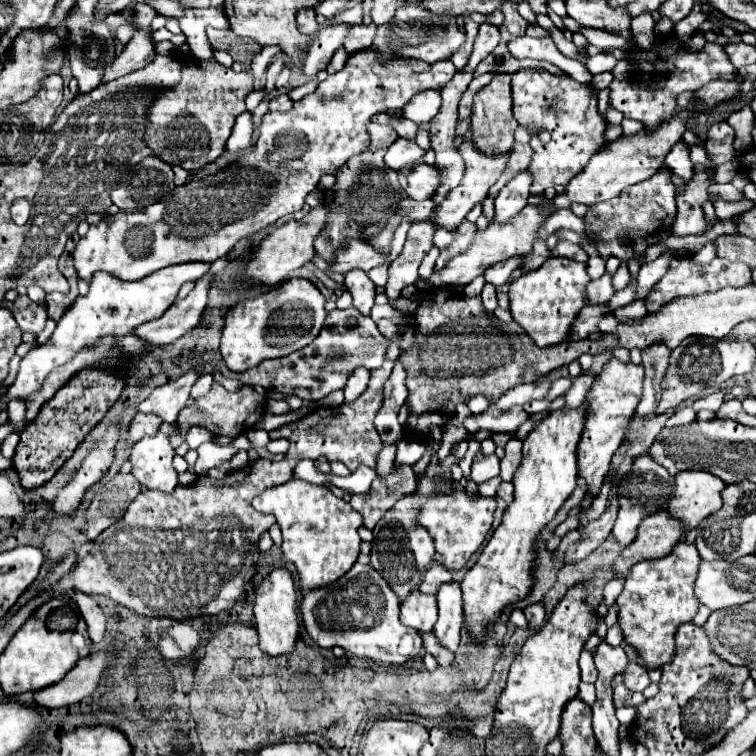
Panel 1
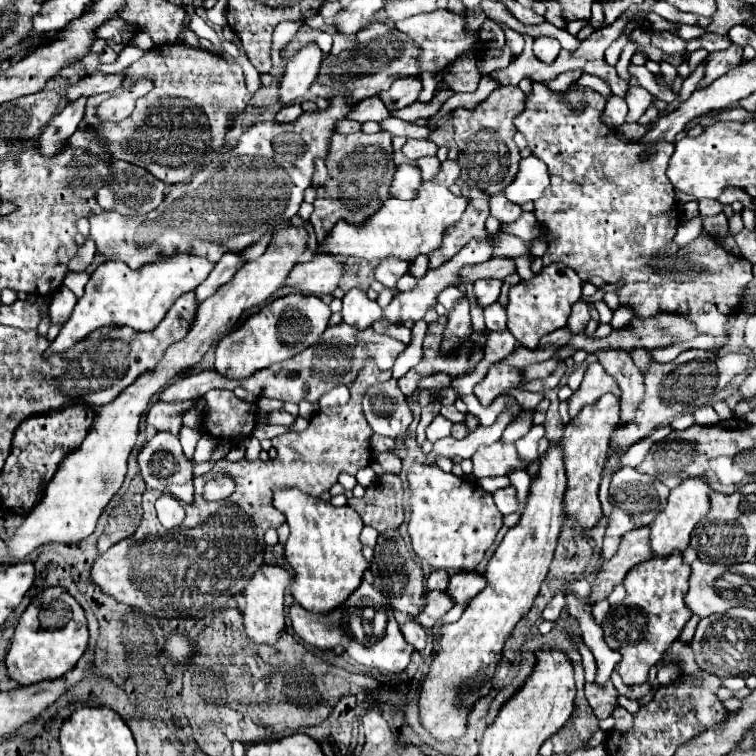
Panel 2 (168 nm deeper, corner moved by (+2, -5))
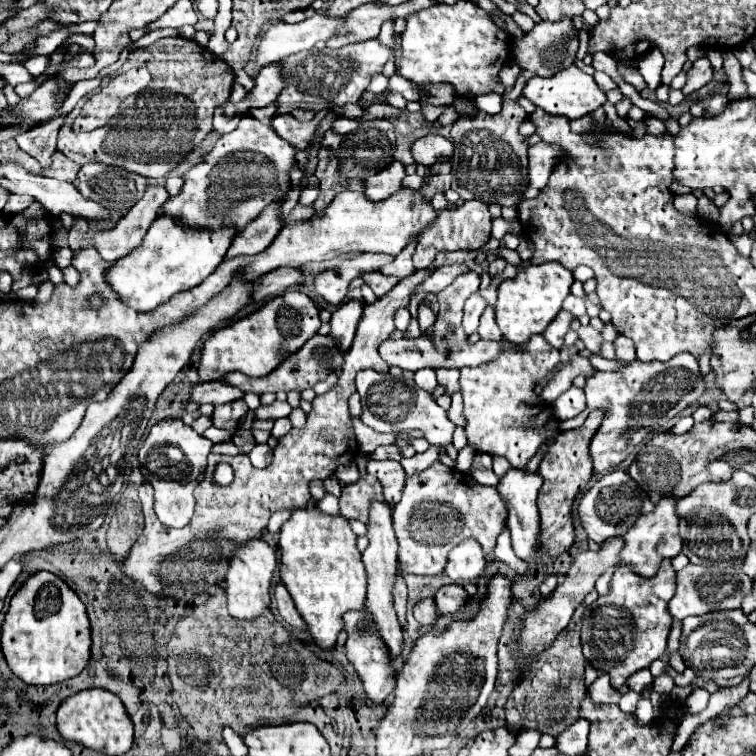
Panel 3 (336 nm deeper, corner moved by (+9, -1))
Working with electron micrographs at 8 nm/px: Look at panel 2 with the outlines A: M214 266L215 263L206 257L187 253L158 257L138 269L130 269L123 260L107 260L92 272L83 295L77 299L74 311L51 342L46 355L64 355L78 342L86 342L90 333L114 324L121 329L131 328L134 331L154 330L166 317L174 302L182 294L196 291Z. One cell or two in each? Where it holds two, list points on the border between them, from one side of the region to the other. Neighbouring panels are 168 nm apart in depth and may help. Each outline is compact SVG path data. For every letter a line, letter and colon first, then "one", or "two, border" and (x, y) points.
A: one

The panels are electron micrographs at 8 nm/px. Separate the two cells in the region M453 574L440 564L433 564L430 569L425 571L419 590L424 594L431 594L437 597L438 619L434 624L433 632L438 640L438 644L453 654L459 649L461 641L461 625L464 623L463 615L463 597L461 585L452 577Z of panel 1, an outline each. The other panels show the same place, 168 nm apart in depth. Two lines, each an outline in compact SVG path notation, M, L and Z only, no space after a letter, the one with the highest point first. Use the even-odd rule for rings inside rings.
M433 564L430 569L425 571L425 575L419 585L419 590L424 594L435 595L444 583L455 581L452 575L449 569L446 569L440 564Z
M456 581L444 583L435 596L438 619L433 632L438 644L454 654L460 646L461 625L465 620L461 585Z

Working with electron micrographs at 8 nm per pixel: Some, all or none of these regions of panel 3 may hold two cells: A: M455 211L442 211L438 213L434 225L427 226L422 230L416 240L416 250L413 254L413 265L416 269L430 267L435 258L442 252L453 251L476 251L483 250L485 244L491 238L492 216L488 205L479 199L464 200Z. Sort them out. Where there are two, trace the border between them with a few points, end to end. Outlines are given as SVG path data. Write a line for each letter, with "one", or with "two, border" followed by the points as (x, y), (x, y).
A: one

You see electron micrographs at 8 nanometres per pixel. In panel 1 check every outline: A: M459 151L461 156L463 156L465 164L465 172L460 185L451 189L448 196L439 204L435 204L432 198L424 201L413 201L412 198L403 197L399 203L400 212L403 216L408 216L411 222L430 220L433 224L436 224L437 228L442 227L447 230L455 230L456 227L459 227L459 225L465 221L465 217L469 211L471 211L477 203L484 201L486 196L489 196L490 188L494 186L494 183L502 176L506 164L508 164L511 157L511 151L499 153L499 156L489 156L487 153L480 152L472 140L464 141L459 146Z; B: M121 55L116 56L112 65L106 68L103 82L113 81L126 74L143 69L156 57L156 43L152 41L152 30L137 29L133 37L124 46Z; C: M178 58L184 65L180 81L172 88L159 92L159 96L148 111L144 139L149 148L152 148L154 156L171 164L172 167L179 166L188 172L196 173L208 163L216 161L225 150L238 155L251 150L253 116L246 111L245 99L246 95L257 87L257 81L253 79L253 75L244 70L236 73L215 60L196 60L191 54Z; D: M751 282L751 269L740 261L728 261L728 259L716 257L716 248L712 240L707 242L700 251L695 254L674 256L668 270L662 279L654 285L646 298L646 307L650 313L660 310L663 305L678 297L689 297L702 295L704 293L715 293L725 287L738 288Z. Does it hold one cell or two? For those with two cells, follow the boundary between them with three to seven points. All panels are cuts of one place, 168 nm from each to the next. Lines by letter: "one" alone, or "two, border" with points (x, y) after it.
A: one
B: one
C: two, border (246, 112), (244, 111), (234, 121), (224, 145), (225, 149)
D: two, border (692, 255), (695, 261), (702, 262), (708, 262), (716, 257)

